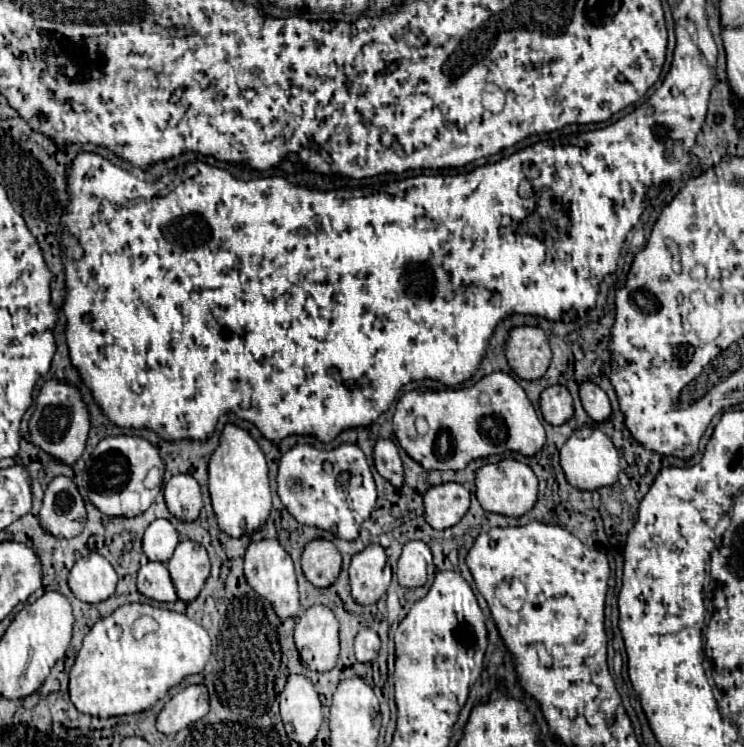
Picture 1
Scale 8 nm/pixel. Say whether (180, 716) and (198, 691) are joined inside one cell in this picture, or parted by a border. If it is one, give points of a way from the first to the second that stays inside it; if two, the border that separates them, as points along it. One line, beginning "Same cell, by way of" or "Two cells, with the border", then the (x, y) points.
Same cell, by way of (183, 701)

